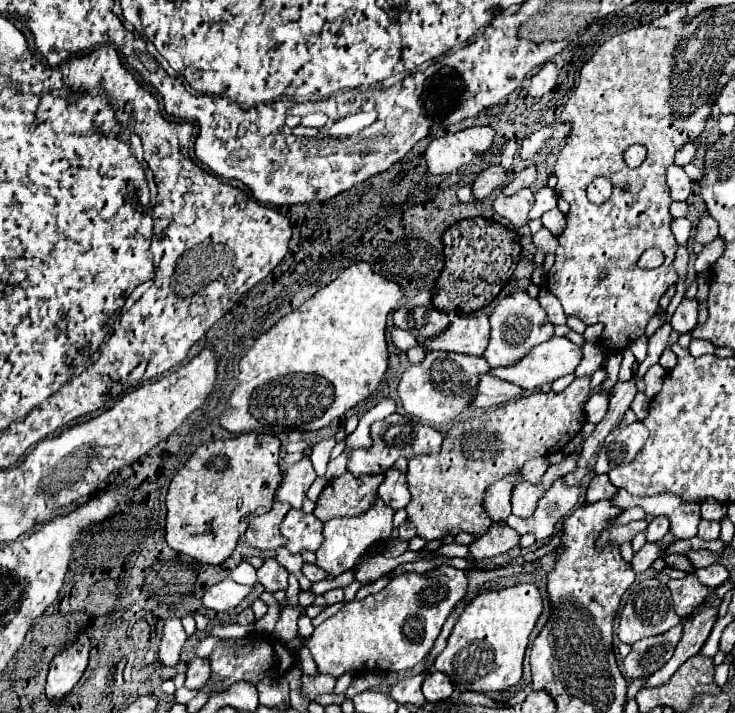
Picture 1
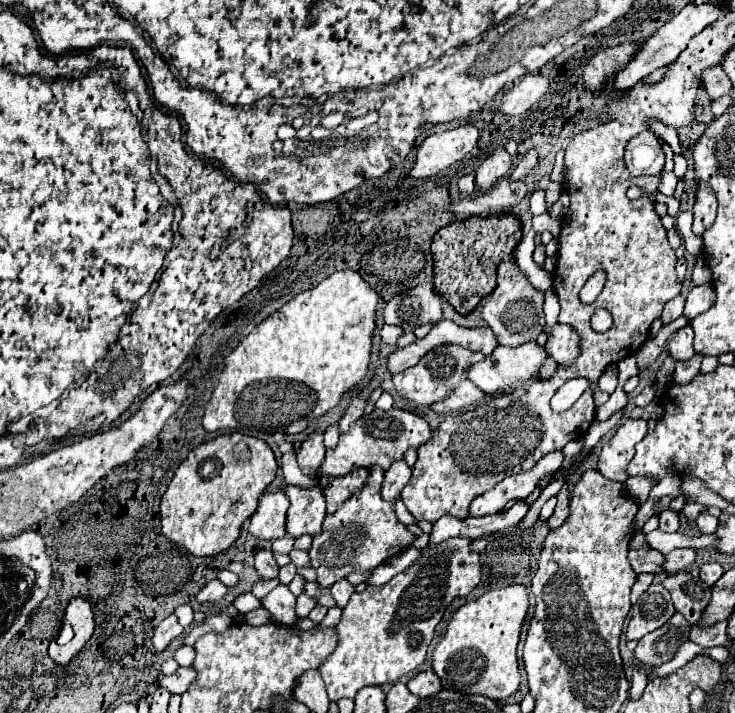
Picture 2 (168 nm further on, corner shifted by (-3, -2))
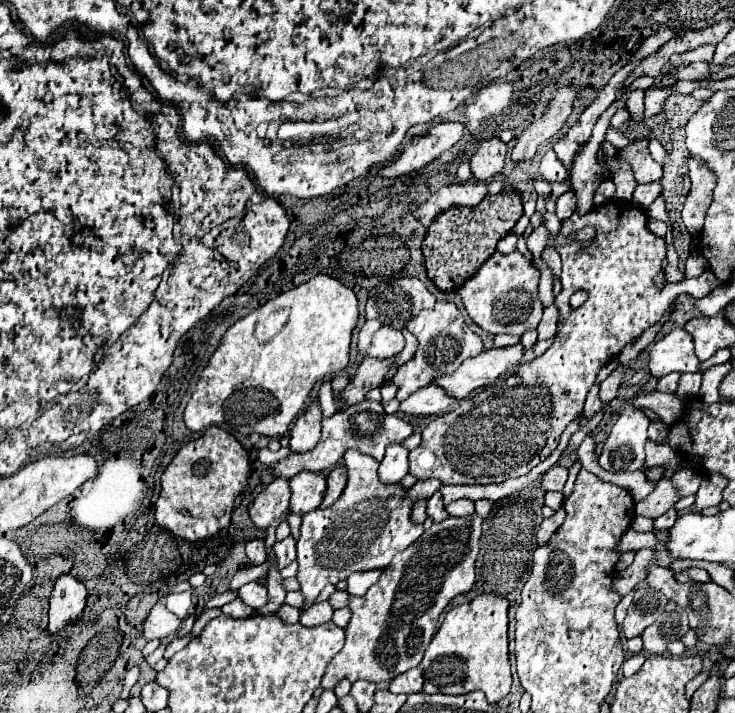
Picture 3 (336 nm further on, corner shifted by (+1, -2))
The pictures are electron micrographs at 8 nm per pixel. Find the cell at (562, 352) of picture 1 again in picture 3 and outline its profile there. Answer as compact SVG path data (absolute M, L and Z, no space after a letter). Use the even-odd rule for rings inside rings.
M507 346L507 348L493 348L483 350L475 358L467 358L457 372L449 376L439 376L431 384L443 388L451 398L465 398L473 390L491 384L501 374L513 370L523 356L523 346Z

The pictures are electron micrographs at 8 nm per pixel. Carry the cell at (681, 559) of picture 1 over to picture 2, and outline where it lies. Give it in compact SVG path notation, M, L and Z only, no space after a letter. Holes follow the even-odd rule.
M637 532L633 536L633 540L629 542L629 562L633 566L633 570L637 574L641 572L651 572L651 574L659 574L663 572L663 564L665 564L665 556L657 550L653 550L645 538L643 532Z

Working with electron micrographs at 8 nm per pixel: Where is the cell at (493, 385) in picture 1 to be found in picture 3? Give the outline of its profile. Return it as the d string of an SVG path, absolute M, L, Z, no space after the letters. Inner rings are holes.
M429 384L417 392L413 392L405 402L401 402L399 412L409 416L439 416L447 412L455 404L453 398L445 394L445 390L437 390L437 386Z

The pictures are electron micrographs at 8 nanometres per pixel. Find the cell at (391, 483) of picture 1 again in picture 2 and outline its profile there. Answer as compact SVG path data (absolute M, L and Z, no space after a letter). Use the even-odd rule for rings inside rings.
M405 460L393 462L393 466L385 472L385 480L383 480L383 488L381 488L383 500L395 504L401 490L409 482L409 478L411 478L411 468L405 464Z

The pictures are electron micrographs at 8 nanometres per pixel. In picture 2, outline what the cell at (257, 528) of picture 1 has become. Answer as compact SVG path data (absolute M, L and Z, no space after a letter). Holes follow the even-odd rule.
M267 492L261 496L257 512L251 518L249 534L263 540L277 540L285 536L285 512L289 498L285 492Z

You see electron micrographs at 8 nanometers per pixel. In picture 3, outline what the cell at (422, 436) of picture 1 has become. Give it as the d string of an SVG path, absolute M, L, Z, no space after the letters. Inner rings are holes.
M363 400L357 406L349 406L347 410L337 412L331 418L323 418L321 422L321 438L313 450L307 452L291 452L285 460L279 460L269 466L273 476L279 478L293 478L301 470L313 470L313 472L325 472L327 468L333 468L343 458L343 452L347 448L357 448L373 458L383 458L383 452L387 444L391 442L403 442L407 436L413 434L413 428L409 422L397 416L383 414L383 406L379 402Z

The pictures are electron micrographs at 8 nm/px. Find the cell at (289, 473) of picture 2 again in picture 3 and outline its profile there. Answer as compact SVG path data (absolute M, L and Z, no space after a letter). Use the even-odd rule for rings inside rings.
M259 448L257 450L257 458L259 458L259 462L263 462L263 464L271 464L271 462L279 462L285 454L289 454L289 448L281 448L279 452L271 452L269 448Z

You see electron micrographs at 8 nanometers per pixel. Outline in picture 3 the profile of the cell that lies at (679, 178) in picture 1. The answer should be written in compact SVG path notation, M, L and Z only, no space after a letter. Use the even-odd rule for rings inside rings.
M653 182L653 184L639 184L635 188L635 194L633 194L633 204L641 206L641 208L647 208L661 192L661 184L659 182Z

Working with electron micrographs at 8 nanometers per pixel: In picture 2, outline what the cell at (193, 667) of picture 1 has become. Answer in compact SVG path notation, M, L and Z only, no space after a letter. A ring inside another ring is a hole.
M187 666L187 668L179 668L173 676L163 676L159 684L173 694L183 694L195 682L195 678L197 678L197 672L193 670L193 666Z

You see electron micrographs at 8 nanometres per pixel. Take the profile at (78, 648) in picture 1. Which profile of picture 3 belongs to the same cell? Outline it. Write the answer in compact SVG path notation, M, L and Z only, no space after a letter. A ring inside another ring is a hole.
M61 574L55 580L51 598L49 598L49 632L57 634L61 628L73 624L85 608L87 590L83 582L71 574Z

